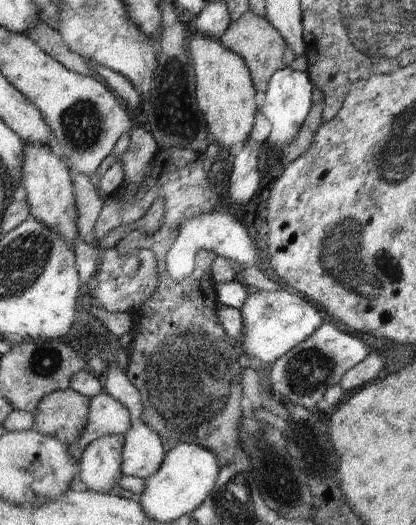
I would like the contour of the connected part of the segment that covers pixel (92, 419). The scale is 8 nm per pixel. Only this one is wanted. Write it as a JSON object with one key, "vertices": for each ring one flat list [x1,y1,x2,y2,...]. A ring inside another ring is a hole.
{"vertices":[[105,392,98,394,90,399,85,430,73,444,67,444,67,452,79,460,90,441,105,435,125,435,131,424,129,410,121,402]]}

